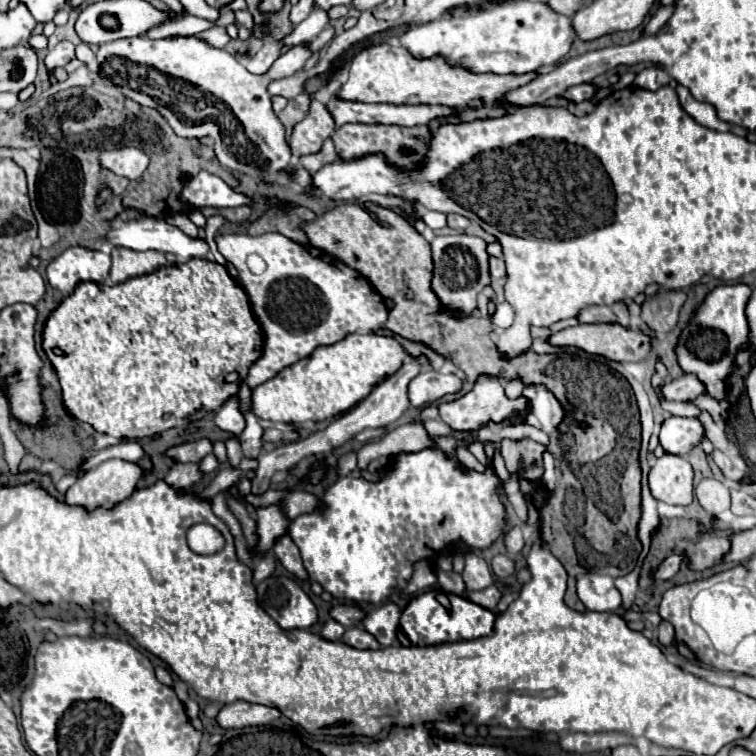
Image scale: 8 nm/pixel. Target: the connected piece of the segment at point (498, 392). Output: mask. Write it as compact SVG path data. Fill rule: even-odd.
M487 375L479 377L479 381L475 383L475 387L473 387L471 393L459 397L457 401L441 403L441 405L439 405L441 419L443 419L447 425L451 425L453 429L479 429L479 427L483 427L489 419L491 419L491 421L503 421L503 419L507 419L507 417L511 415L511 411L519 411L519 415L521 415L521 419L523 419L525 413L527 413L527 399L523 399L523 397L519 397L519 399L515 399L515 401L507 399L507 397L505 397L505 391L503 391L503 383L501 383L499 379L487 377Z

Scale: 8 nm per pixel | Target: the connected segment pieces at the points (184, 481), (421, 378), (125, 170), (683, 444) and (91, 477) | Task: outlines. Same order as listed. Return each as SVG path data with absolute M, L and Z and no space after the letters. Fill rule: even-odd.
M177 463L165 477L167 485L171 485L173 489L189 489L197 485L201 479L203 475L199 473L197 463Z
M423 371L409 383L409 399L413 407L435 403L445 395L461 393L463 379L457 375L443 375L439 371Z
M139 147L101 151L99 161L105 169L113 171L115 175L141 175L149 165L149 157Z
M669 417L665 419L659 441L667 453L673 455L687 455L695 449L701 439L705 437L705 427L697 417Z
M109 459L73 483L65 493L65 503L85 507L87 511L97 507L111 509L135 491L139 477L139 465L121 459Z

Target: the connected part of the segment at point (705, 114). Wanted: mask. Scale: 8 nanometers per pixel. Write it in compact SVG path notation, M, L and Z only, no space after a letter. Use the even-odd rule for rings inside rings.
M677 85L677 95L679 95L679 103L681 107L703 127L715 129L715 131L729 131L733 125L727 121L721 121L715 113L715 107L709 103L701 103L697 99L693 99L693 95L689 93L687 87Z

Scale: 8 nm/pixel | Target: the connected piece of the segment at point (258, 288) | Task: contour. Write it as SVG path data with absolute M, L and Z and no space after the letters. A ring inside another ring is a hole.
M247 233L217 235L217 247L223 253L223 257L227 261L231 261L235 265L235 269L239 271L241 283L249 295L253 313L265 333L263 355L253 363L253 367L249 369L249 375L245 379L249 389L255 389L257 385L269 381L283 367L289 367L303 357L309 357L321 345L333 345L351 333L369 333L369 331L379 331L385 327L387 307L383 303L383 297L377 295L373 285L369 285L369 281L365 281L361 277L361 273L347 267L333 255L329 257L321 249L315 249L311 245L299 245L299 243L283 237L281 233L263 233L257 237L247 235ZM251 255L257 255L265 263L265 267L259 273L255 273L249 267Z

